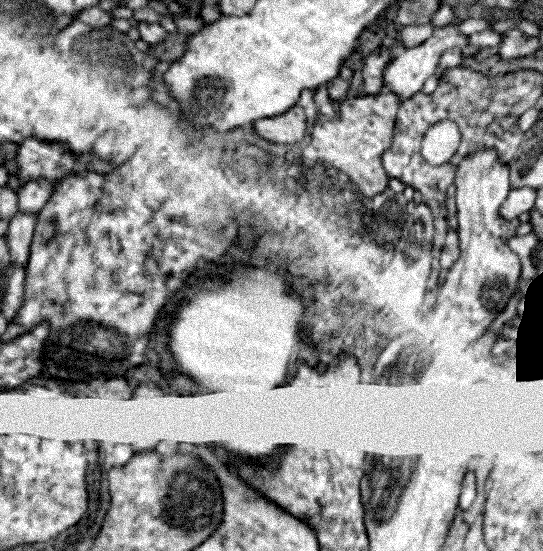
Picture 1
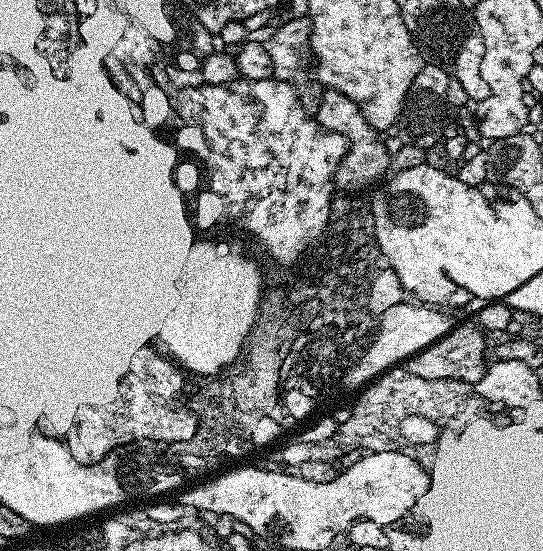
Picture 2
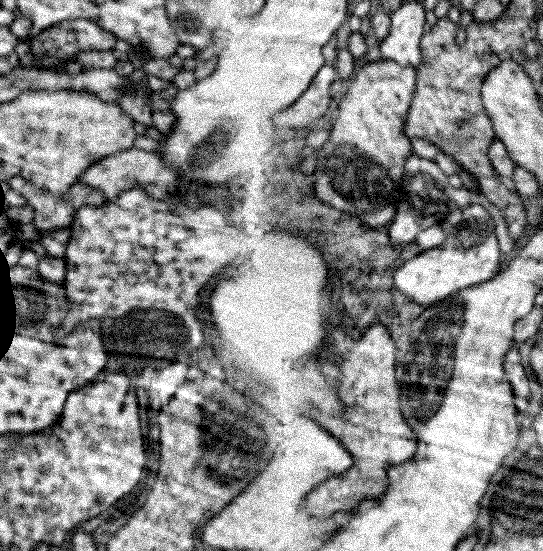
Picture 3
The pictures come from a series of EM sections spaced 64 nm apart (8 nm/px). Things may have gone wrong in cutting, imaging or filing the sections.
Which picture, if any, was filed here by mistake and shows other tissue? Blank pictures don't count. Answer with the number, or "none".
none

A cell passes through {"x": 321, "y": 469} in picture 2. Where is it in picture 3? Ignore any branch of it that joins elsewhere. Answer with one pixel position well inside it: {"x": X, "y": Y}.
{"x": 527, "y": 187}

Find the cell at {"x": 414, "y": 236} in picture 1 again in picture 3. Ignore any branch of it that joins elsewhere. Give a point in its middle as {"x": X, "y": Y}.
{"x": 466, "y": 260}

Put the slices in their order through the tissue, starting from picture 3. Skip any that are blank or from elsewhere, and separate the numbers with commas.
3, 2, 1

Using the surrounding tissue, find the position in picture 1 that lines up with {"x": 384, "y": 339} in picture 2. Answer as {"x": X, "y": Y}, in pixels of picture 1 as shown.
{"x": 338, "y": 167}

